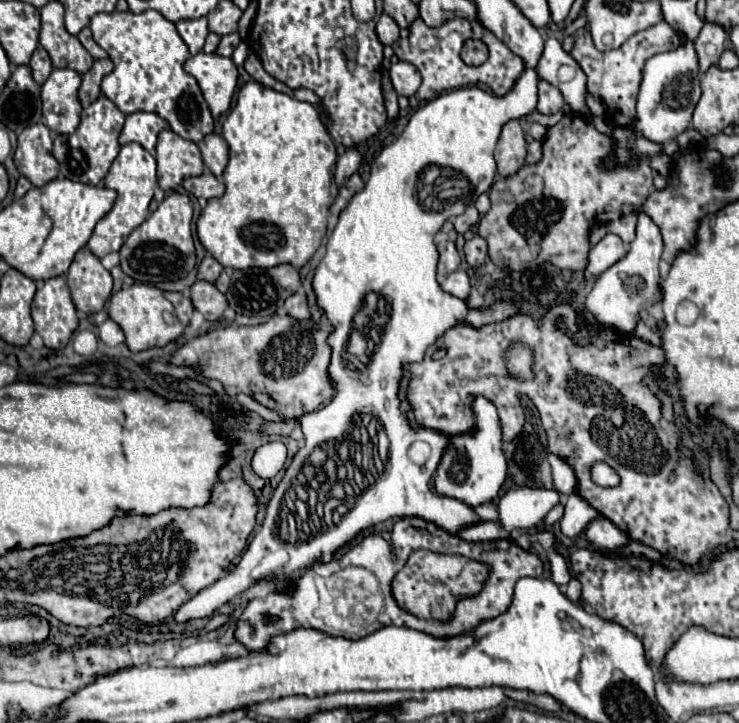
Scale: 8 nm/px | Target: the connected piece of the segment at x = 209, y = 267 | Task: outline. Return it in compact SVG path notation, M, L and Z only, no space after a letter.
M207 255L207 257L201 261L201 265L199 265L197 279L203 279L203 281L209 281L209 283L215 283L221 271L223 271L223 265L221 265L215 257Z

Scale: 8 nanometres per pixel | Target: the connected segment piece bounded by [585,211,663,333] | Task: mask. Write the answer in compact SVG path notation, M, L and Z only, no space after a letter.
M643 211L637 215L637 237L631 241L629 253L609 267L589 289L587 309L607 327L619 329L623 333L633 333L639 321L639 313L653 303L661 301L661 277L659 277L659 259L663 251L663 239L659 227Z

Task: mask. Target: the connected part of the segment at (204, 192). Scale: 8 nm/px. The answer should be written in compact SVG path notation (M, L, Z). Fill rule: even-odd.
M203 171L197 177L187 177L183 181L183 187L197 195L197 197L205 197L205 199L213 199L213 197L221 197L225 191L225 185L211 173L211 171Z

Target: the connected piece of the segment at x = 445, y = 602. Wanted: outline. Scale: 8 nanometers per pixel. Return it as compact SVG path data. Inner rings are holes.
M413 551L405 567L393 579L393 595L401 607L425 619L449 619L457 599L477 595L483 589L483 579L489 567L461 555L441 555L433 551Z

